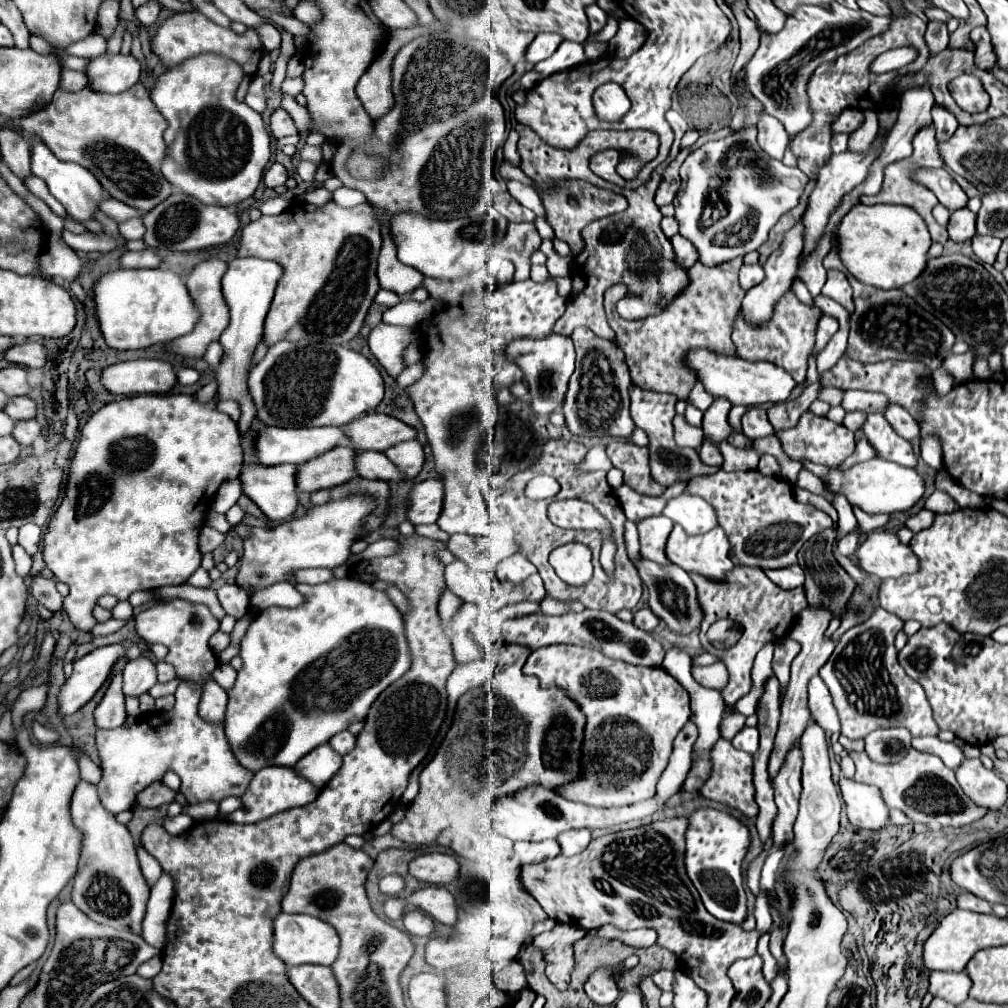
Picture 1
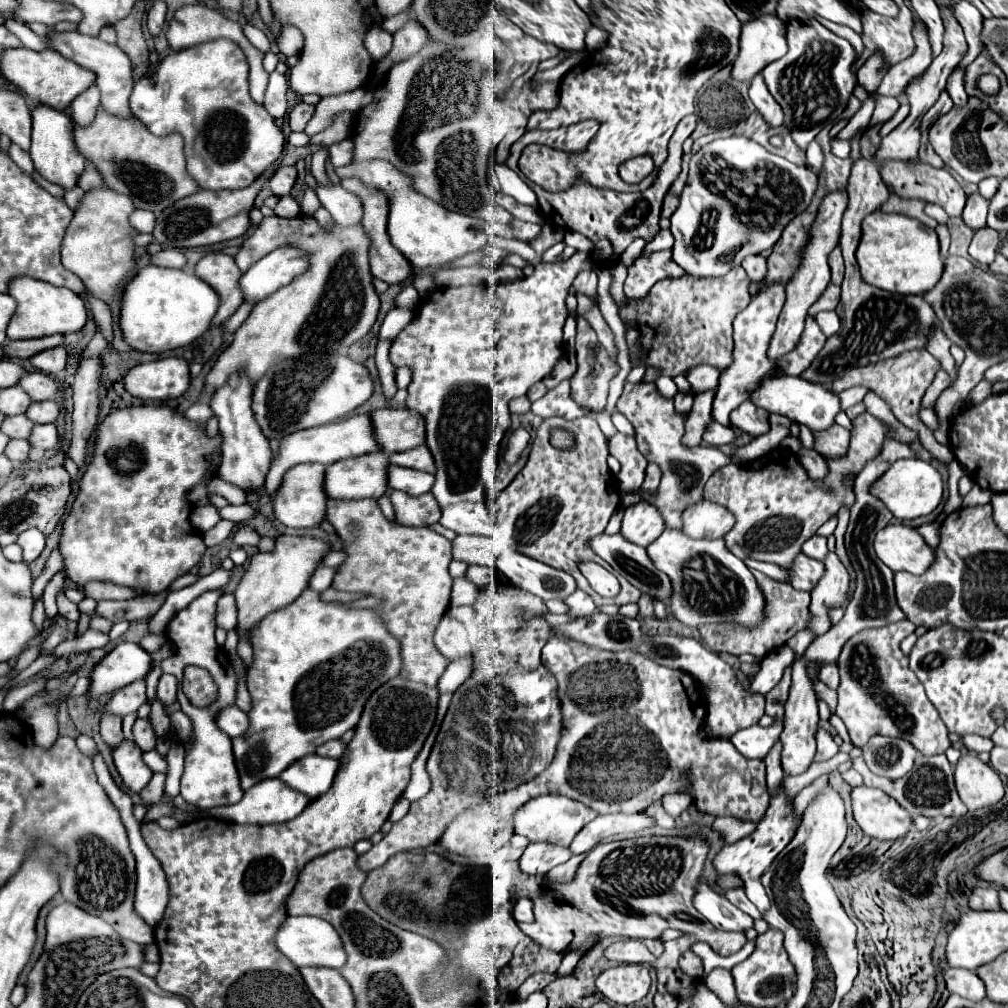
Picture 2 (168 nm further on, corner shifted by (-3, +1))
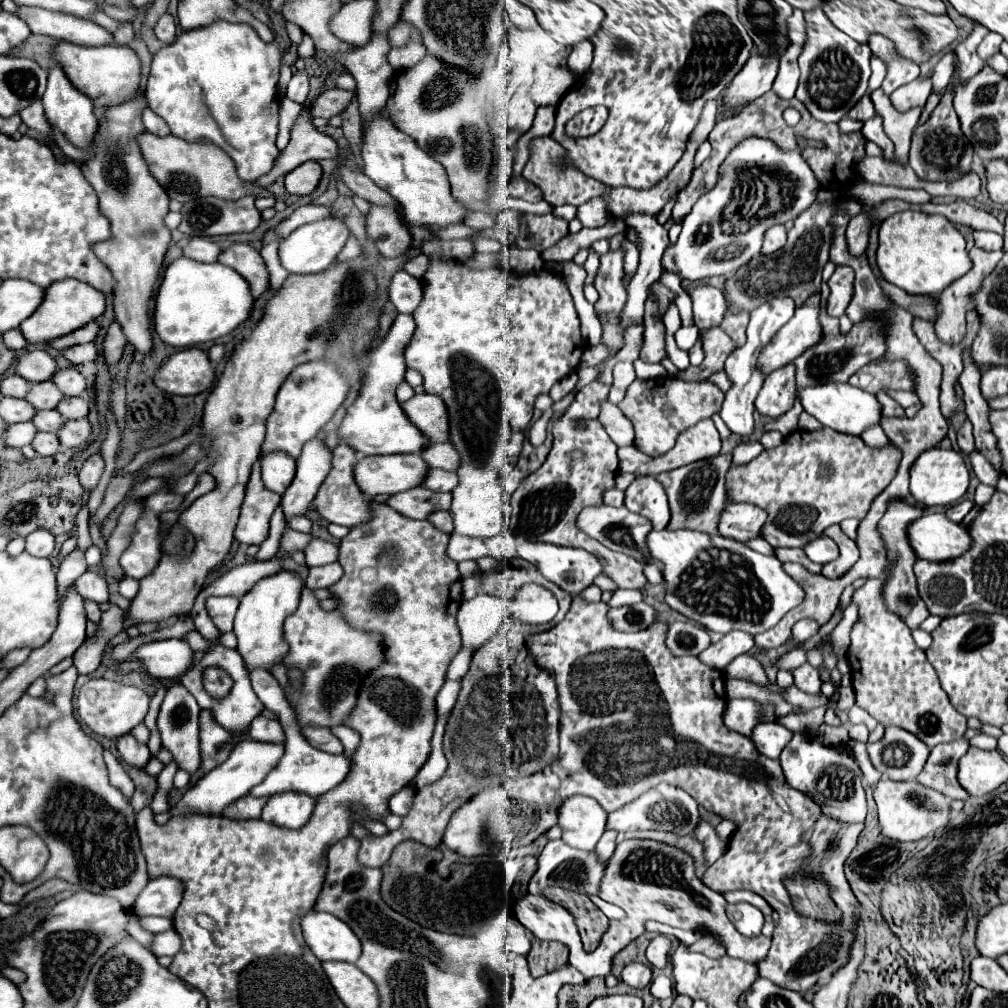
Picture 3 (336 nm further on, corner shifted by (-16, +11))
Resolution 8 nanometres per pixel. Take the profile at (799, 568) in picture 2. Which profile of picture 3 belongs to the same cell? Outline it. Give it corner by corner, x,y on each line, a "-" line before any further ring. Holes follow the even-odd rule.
778,548
776,558
780,562
798,562
804,568
808,568
810,572
816,572
816,574
820,574
822,568
824,568
824,564
812,564
812,560
808,560
808,556
802,548

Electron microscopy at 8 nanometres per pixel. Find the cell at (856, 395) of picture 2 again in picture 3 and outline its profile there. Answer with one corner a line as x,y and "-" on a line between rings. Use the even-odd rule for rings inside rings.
884,390
884,394
888,394
892,400
896,400
902,408
908,408
908,406
912,406
912,404
918,404
920,400
918,400
918,396
916,394
912,394
912,392
896,392
896,390

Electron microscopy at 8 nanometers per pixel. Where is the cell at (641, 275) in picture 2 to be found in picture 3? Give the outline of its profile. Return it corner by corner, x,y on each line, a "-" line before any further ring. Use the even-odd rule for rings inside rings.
648,292
648,300
644,306
644,346
640,350
640,358
644,362
662,362
668,358
666,354
666,328
662,320
656,320
656,300
652,300
652,292

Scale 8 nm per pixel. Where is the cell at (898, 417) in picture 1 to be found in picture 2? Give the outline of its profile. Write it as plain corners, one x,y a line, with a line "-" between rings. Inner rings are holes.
863,414
853,420
853,426
849,450
843,456
825,458
827,474
819,480
809,478
797,454
785,450
783,446
743,466
727,464
709,478
705,486
705,500
717,502
735,514
737,522
725,536
725,542
737,558
791,566
807,538
811,538
829,518
833,518
841,506
851,508
855,504
853,482
845,484
843,480
845,476
847,480
855,480
863,466
881,452
883,424
877,418
871,418
871,414
-
773,518
779,520
781,526
769,524

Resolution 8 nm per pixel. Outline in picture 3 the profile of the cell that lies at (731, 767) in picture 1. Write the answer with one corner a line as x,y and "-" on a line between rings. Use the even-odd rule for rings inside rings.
574,596
572,606
570,606
570,612
566,614
566,618
564,618
560,624
556,624
552,630
546,630
546,632
540,632
540,634
528,638
528,650
530,650
530,654
534,656
536,664
542,666
542,668
546,668
546,670
552,670
554,676
556,676
558,694
560,694
560,708
562,708
562,716
560,716
560,756
558,756
548,768
544,768
542,772
532,774
532,776
526,776
526,778
514,780
514,782
512,782
512,790
508,790
506,786
496,786
496,788
492,788
492,790
480,792
478,796
474,796
472,800
468,800
464,806
460,806
460,808
452,814
452,818
450,818
450,822
448,822
448,828
446,828
446,832
444,832
444,844
446,844
448,848
452,848
454,852
462,854
462,856
498,854
504,846
510,846
510,844
514,844
514,842
518,842
518,846
524,846
524,844
532,842
534,838
538,838
540,834
544,834
550,826
556,824
556,808
558,808
566,798
570,798
570,796
574,796
574,794
590,796
590,798
598,800
598,804
600,804
606,812
614,812
614,810
622,808
624,804
636,800
638,796
642,796
642,794
648,792
650,788
656,788
656,786
662,784
662,782
672,784
672,786
678,786
678,788
684,788
688,794
694,796
694,800
696,800
700,806
704,806
706,810
710,810
710,812
714,812
714,814
720,814
722,818
730,818
730,820
734,820
734,822
738,824
738,830
736,830
734,836
730,838
730,844
728,844
726,854
724,854
722,858
718,858
718,860
706,870
702,882
704,882
708,888
712,888
712,890
716,890
716,892
720,892
720,894
726,892
726,890
740,890
740,888
752,890
752,892
760,894
760,896
780,914
780,920
778,920
778,924
776,924
776,928
774,928
774,934
772,934
772,948
770,948
768,956
766,956
764,960
760,960
760,964
756,964
756,966
760,968
760,976
762,976
762,978
768,978
770,982
774,982
774,984
780,986
780,988
788,988
788,990
796,990
796,992
804,994
808,988
812,988
812,986
818,982
818,966
820,966
820,978
822,978
822,980
828,980
828,978
832,976
832,972
834,972
836,968
840,968
840,966
848,960
848,948
850,948
852,938
854,938
852,932
848,932
848,930
852,930
852,928
848,928
848,924
852,924
852,922
850,922
850,916
858,912
858,900
854,898
854,894
852,894
852,890
850,890
850,886
848,886
848,882
846,882
846,878
844,878
842,866
844,866
846,856
848,856
848,854
852,852
852,848
856,846
856,838
858,838
858,834
860,834
860,830
862,830
862,824
842,824
842,822
836,822
836,820
830,820
830,818
822,816
818,804
814,804
814,802
812,802
810,798
806,798
802,792
798,792
798,790
794,790
794,788
790,788
790,786
786,784
778,760
768,760
766,756
760,756
760,752
756,752
756,746
752,744
750,738
746,738
746,736
742,736
742,734
738,734
738,732
734,732
734,730
728,730
728,728
724,726
724,722
722,722
722,708
726,706
724,674
722,674
720,670
714,670
714,668
702,664
696,656
678,656
678,658
672,656
672,652
668,652
668,646
664,644
664,636
666,636
666,632
668,632
668,624
656,622
652,628
646,628
646,630
640,632
640,634
624,634
624,632
616,632
616,630
608,624
608,620
606,620
606,610
608,610
608,606
606,606
604,602
592,604
592,602
584,602
584,600
580,600
580,598
-
812,852
814,852
814,864
804,864
804,860
806,860
-
802,864
804,864
806,870
810,868
810,870
822,872
822,876
830,882
830,886
832,886
832,900
834,900
836,906
848,916
846,926
840,928
840,926
820,924
820,922
816,922
816,920
808,920
808,918
802,918
802,916
798,916
796,912
792,912
788,894
786,894
786,890
784,890
784,886
782,886
782,878
788,876
788,874
792,874
792,872
796,872
796,870
800,870

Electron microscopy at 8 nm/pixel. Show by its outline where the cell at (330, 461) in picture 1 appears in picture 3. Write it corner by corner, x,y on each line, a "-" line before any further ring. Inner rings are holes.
418,454
366,456
356,462
356,484
366,500
378,494
398,494
422,482
426,462

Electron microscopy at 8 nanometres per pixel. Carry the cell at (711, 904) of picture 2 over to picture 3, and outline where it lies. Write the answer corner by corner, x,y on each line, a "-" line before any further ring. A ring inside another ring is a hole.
748,902
728,904
726,914
744,936
758,936
764,926
764,914

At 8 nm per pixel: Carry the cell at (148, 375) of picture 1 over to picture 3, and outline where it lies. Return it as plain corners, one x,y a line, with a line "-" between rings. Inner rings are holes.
200,348
174,352
156,372
154,384
168,394
200,394
214,382
214,370
208,354

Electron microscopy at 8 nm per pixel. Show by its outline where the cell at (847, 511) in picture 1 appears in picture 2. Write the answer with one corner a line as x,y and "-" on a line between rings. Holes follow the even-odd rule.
811,536
801,552
807,556
807,558
815,558
815,560
823,560
823,554
827,554
827,538
823,536

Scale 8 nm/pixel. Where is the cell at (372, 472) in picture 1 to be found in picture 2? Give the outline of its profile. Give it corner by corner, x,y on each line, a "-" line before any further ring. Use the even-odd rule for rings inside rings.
389,466
389,488
393,490
403,490
411,496
421,496
427,494
433,488
435,476
421,472
421,470
411,470
411,468
401,468
401,466

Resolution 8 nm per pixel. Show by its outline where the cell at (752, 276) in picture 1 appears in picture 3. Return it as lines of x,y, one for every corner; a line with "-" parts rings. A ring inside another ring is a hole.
774,226
764,236
762,254
772,254
772,252
780,250
784,244
786,244
786,228
784,226

